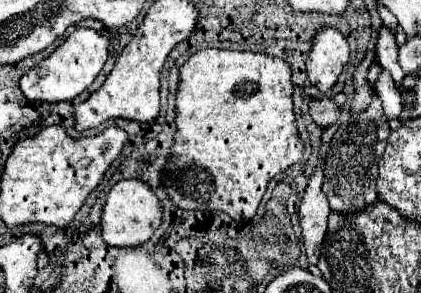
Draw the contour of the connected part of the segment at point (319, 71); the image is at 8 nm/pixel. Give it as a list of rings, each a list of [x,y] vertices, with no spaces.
[[[335,27],[317,29],[311,51],[307,55],[305,71],[309,81],[319,91],[329,91],[349,61],[349,45]]]

